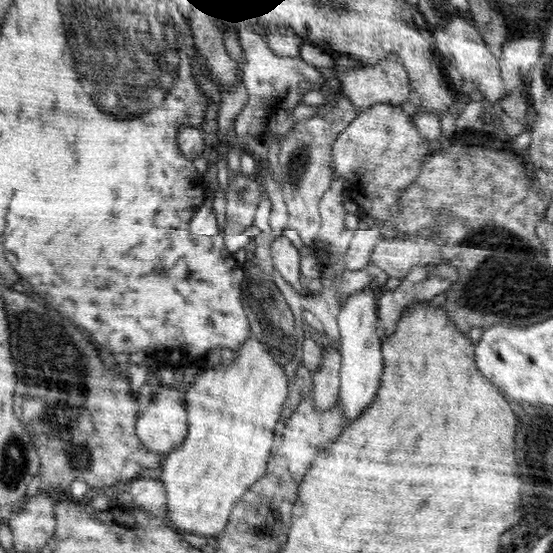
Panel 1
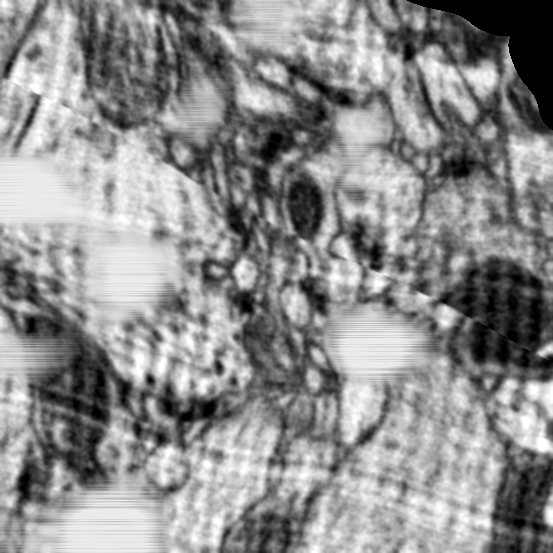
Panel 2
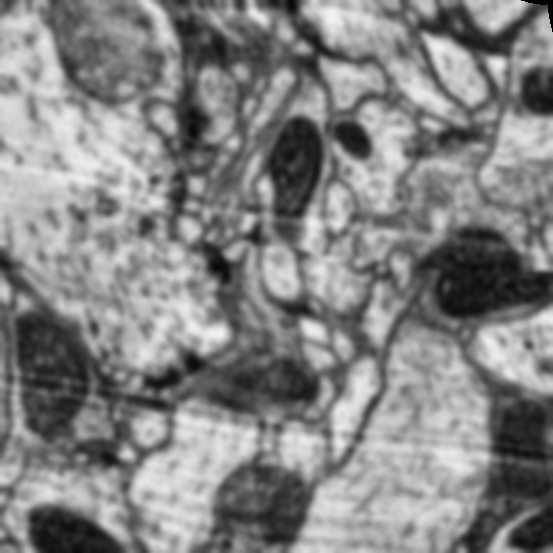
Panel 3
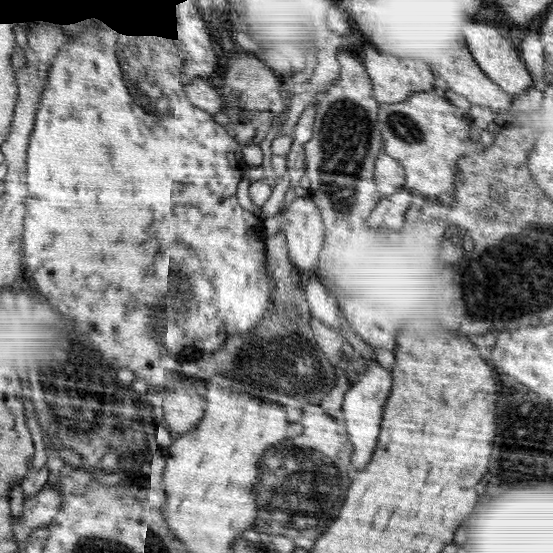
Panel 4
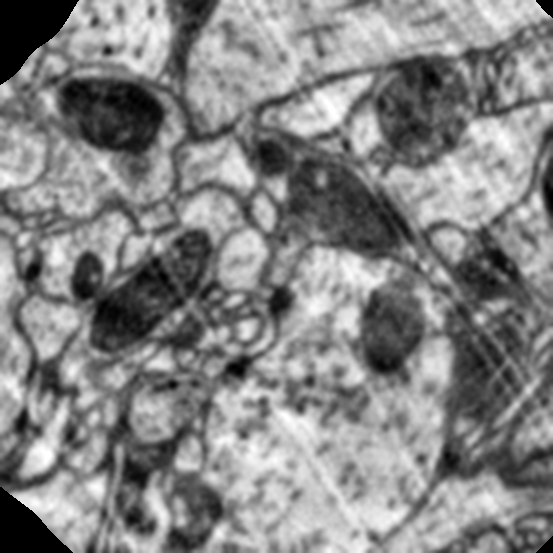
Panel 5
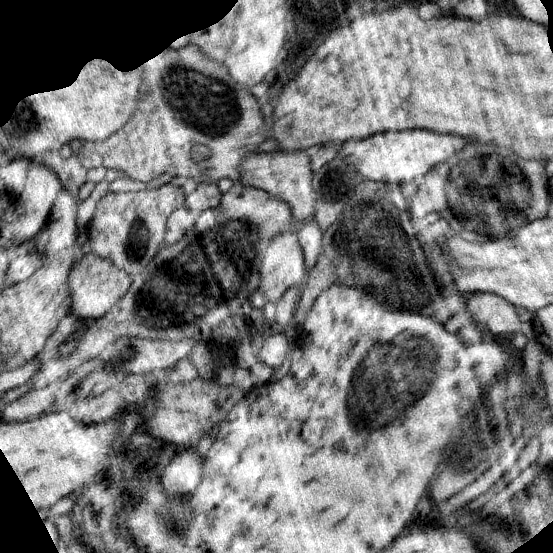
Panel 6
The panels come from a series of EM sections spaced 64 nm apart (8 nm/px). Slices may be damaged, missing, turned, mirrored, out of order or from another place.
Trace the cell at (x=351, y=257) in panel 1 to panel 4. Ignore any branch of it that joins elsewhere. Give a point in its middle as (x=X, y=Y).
(x=389, y=173)

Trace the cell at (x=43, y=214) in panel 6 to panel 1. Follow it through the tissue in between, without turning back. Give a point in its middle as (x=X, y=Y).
(x=465, y=54)

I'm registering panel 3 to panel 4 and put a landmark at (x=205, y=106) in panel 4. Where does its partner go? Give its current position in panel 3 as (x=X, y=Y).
(x=158, y=122)

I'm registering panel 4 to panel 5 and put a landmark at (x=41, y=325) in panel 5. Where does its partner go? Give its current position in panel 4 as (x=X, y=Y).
(x=400, y=74)

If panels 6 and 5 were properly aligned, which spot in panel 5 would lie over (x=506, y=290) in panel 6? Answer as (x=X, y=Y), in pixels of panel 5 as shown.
(x=455, y=214)

